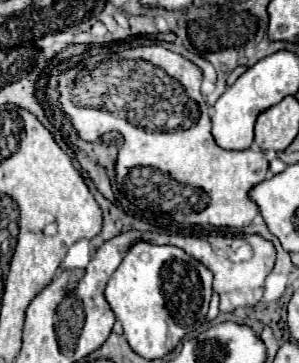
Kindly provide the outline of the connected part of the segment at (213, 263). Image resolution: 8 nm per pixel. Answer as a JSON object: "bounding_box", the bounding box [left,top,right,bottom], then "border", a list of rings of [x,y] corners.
{"bounding_box":[172,235,276,313],"border":[[[250,235],[250,243],[252,243],[252,249],[254,249],[252,259],[244,261],[244,263],[232,263],[226,257],[216,255],[212,251],[212,247],[202,239],[196,239],[196,237],[188,237],[188,239],[172,237],[172,245],[178,245],[180,249],[188,251],[194,259],[204,263],[214,273],[214,291],[220,295],[220,311],[224,311],[224,313],[234,311],[238,307],[254,307],[262,299],[266,275],[274,267],[274,259],[276,259],[274,245],[270,241],[266,241],[266,239],[260,239],[258,235]]]}

